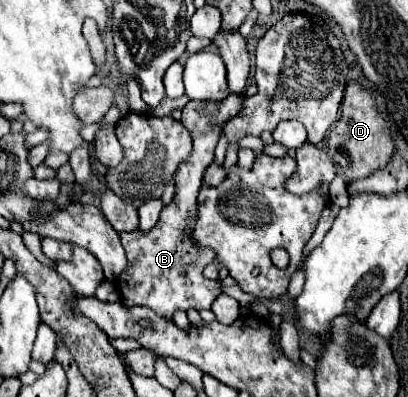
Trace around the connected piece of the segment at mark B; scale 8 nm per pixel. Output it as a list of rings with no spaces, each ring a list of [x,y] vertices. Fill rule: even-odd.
[[[228,95],[224,101],[190,101],[182,109],[182,125],[192,135],[194,147],[192,155],[178,167],[176,171],[176,193],[170,205],[166,205],[160,213],[156,227],[150,233],[130,231],[122,233],[122,247],[128,257],[128,267],[118,277],[118,291],[122,293],[124,306],[150,307],[156,315],[172,319],[176,311],[188,309],[210,309],[214,299],[222,293],[220,281],[210,281],[202,275],[204,267],[214,261],[214,249],[206,249],[194,245],[190,233],[194,233],[194,225],[198,221],[198,193],[202,187],[202,177],[206,167],[214,161],[214,149],[220,139],[222,125],[234,117],[242,109],[242,95]]]

